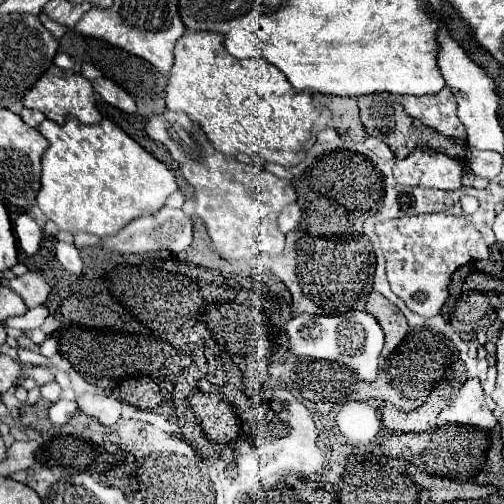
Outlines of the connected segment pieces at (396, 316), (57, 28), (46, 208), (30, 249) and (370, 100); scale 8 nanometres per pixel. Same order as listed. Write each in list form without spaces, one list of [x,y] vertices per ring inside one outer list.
[[[372,291],[368,295],[366,311],[378,319],[378,323],[386,335],[386,343],[384,343],[384,351],[382,351],[384,359],[386,359],[404,341],[410,325],[406,323],[406,317],[402,315],[402,311],[396,305],[392,305],[384,295],[380,295],[376,291]]]
[[[40,15],[40,19],[42,19],[42,25],[48,29],[48,31],[52,31],[52,35],[56,37],[56,39],[62,39],[70,29],[68,27],[64,27],[64,25],[58,25],[58,23],[54,23],[54,21],[50,21],[50,19],[46,19],[46,17],[42,17]]]
[[[68,117],[64,125],[56,125],[54,121],[46,119],[40,123],[38,131],[48,139],[50,147],[42,155],[42,187],[36,201],[40,211],[64,231],[82,231],[96,237],[116,235],[130,221],[158,213],[168,195],[178,189],[174,173],[110,119],[102,119],[98,125],[82,125],[76,117]]]
[[[22,213],[18,219],[16,219],[16,237],[18,237],[18,243],[20,247],[26,251],[26,253],[36,253],[40,241],[42,241],[42,229],[38,227],[38,223]]]
[[[366,95],[358,99],[358,107],[368,135],[382,139],[398,159],[408,157],[420,145],[416,123],[406,115],[398,95]]]

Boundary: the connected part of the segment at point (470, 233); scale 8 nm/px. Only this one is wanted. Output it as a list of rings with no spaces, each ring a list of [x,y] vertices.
[[[428,213],[414,217],[400,217],[376,227],[382,251],[386,257],[386,275],[392,291],[406,303],[406,307],[418,315],[432,317],[440,313],[440,307],[448,299],[450,275],[474,261],[488,259],[488,245],[478,229],[474,229],[464,217]]]

